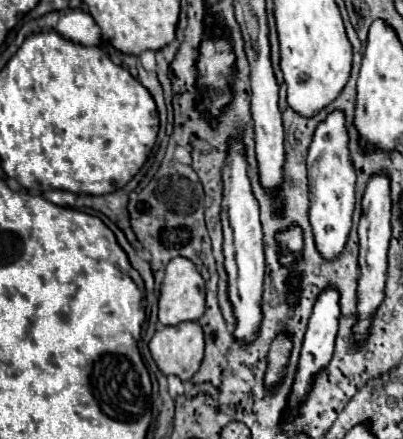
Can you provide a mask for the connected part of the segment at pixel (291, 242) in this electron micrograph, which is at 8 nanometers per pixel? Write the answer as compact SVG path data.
M290 228L282 234L278 234L276 238L278 238L280 246L284 246L288 250L288 254L280 262L292 264L296 258L300 258L300 254L302 254L302 232L298 228Z

